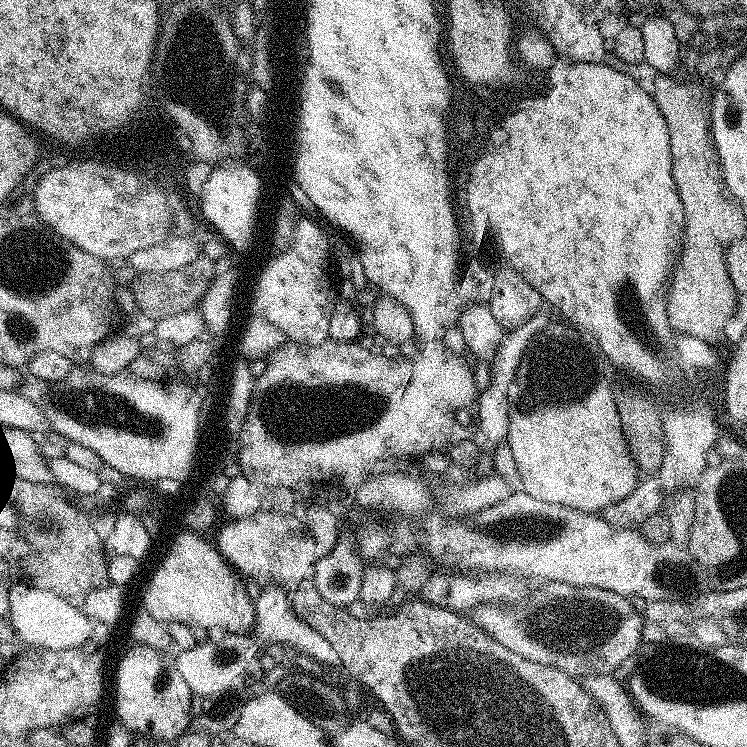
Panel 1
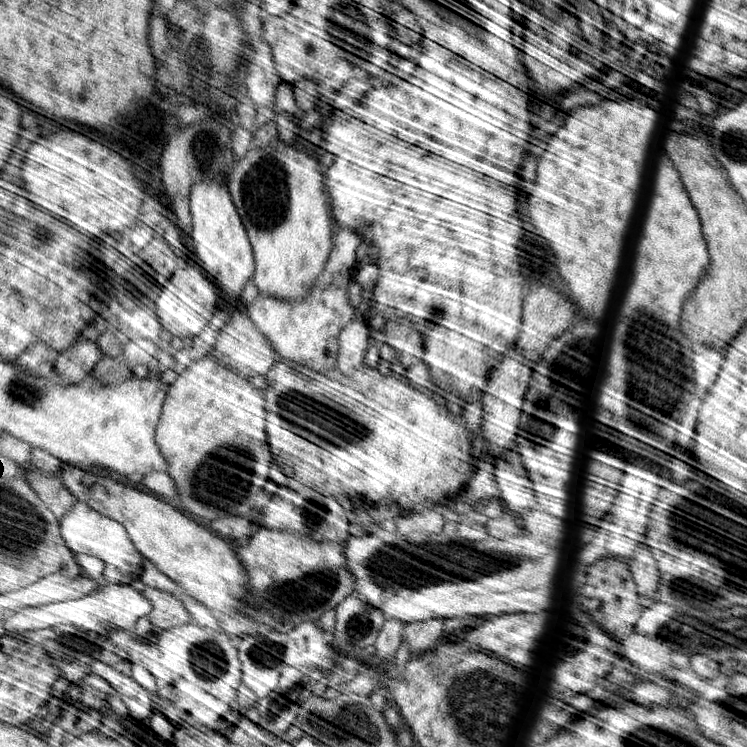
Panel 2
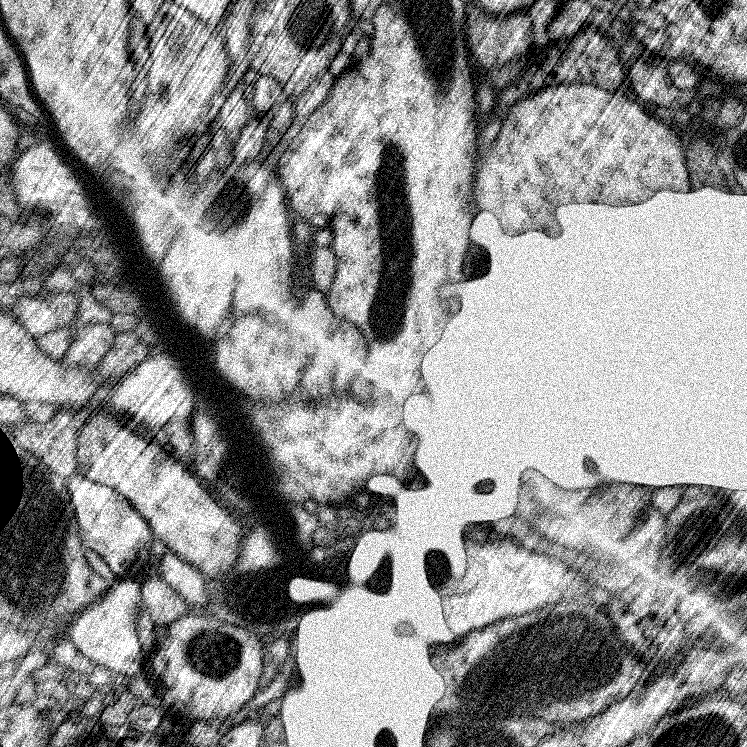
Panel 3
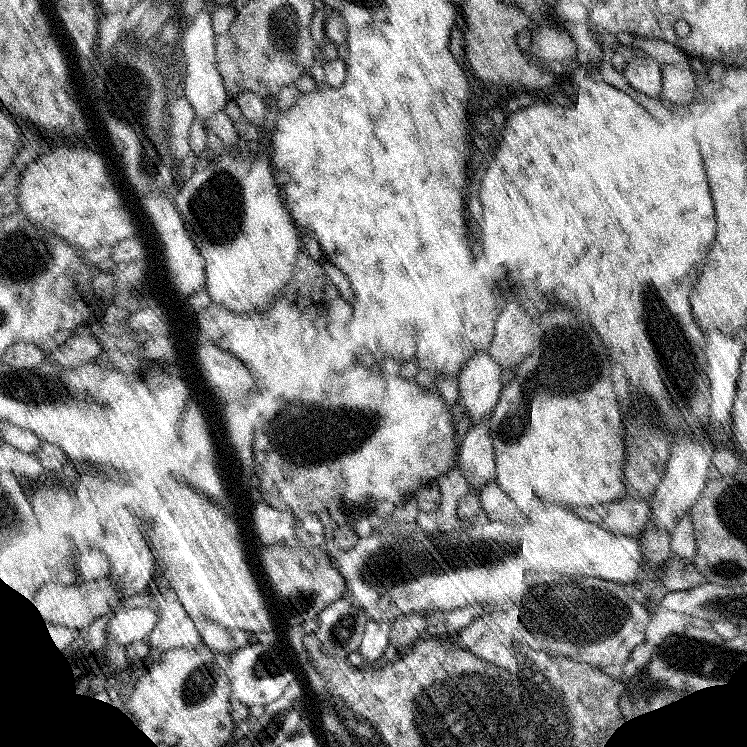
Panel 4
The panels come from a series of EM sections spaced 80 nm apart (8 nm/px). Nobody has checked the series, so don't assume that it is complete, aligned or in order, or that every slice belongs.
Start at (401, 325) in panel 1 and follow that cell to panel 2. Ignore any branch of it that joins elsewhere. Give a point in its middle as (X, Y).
(404, 338)

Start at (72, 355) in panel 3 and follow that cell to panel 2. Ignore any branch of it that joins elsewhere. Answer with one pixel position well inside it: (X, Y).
(75, 366)

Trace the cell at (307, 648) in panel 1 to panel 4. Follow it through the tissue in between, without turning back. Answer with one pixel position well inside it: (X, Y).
(261, 675)

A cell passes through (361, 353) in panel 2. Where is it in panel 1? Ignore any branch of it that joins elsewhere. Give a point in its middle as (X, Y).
(344, 328)

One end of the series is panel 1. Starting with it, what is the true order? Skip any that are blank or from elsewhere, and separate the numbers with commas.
1, 4, 2, 3

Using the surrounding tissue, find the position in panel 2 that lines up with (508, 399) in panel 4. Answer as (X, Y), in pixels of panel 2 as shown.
(540, 394)

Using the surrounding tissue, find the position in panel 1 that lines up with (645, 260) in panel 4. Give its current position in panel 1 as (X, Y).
(624, 275)

